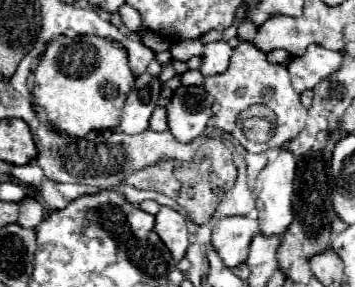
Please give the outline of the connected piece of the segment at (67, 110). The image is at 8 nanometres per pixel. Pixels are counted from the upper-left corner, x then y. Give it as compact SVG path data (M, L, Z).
M97 35L61 37L47 45L33 71L33 101L47 111L57 129L71 137L85 137L89 131L115 129L121 119L125 97L135 75L129 69L125 47Z

